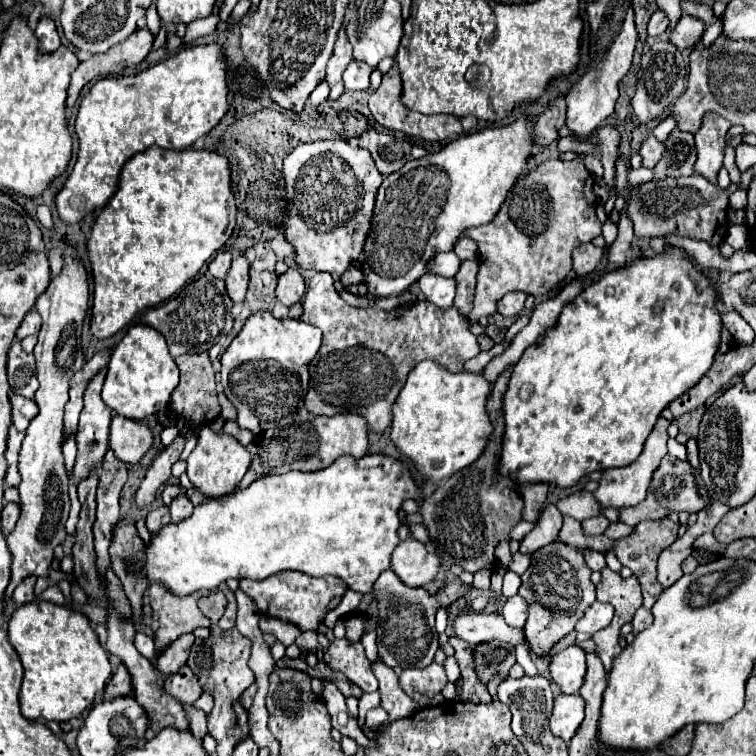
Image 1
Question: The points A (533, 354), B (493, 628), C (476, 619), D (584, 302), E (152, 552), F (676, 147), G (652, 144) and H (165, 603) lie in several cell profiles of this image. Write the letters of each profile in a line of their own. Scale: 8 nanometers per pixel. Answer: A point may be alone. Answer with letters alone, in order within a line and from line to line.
A D
B C
E
F
G
H

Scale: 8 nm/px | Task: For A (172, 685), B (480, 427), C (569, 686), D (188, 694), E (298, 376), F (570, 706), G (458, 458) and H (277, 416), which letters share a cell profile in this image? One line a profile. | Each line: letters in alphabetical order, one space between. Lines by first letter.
A D
B G
C
E H
F

